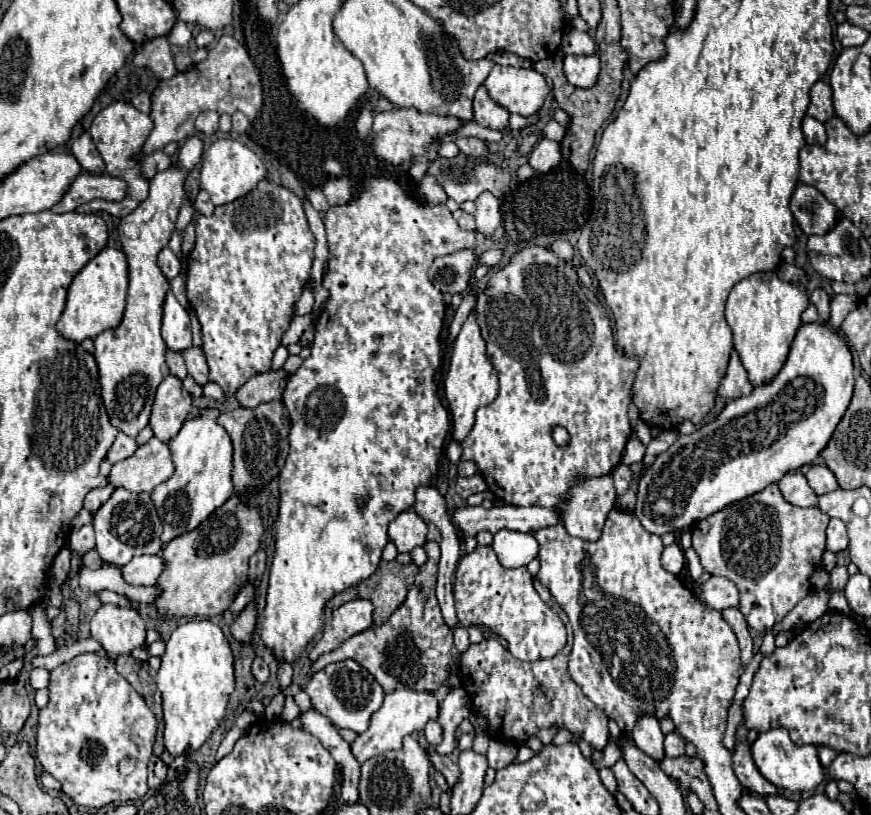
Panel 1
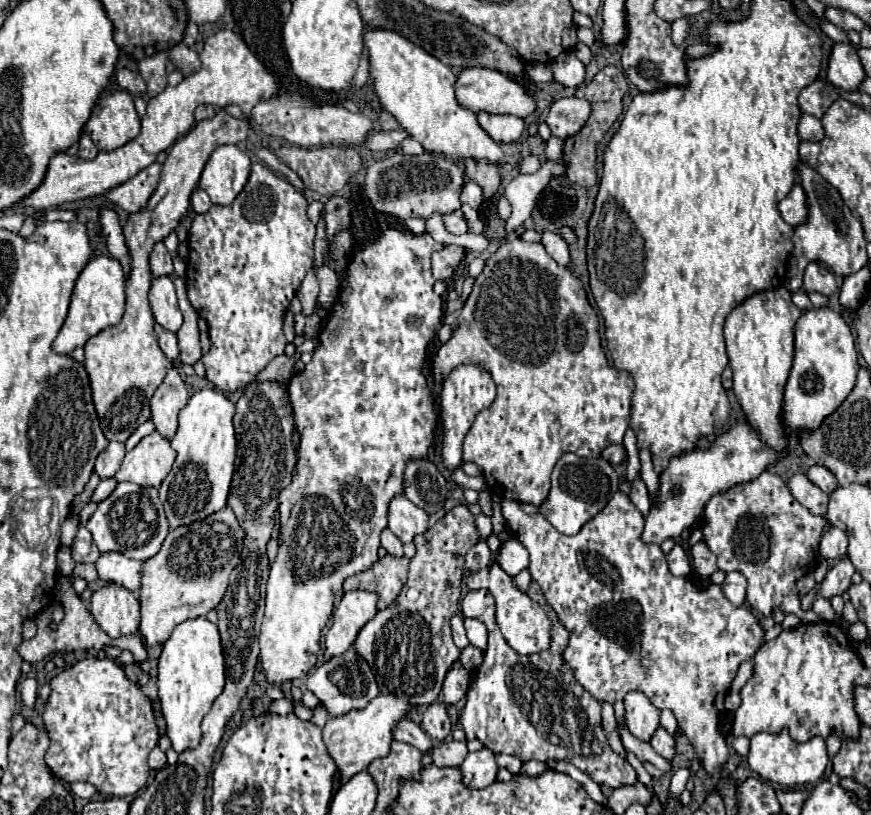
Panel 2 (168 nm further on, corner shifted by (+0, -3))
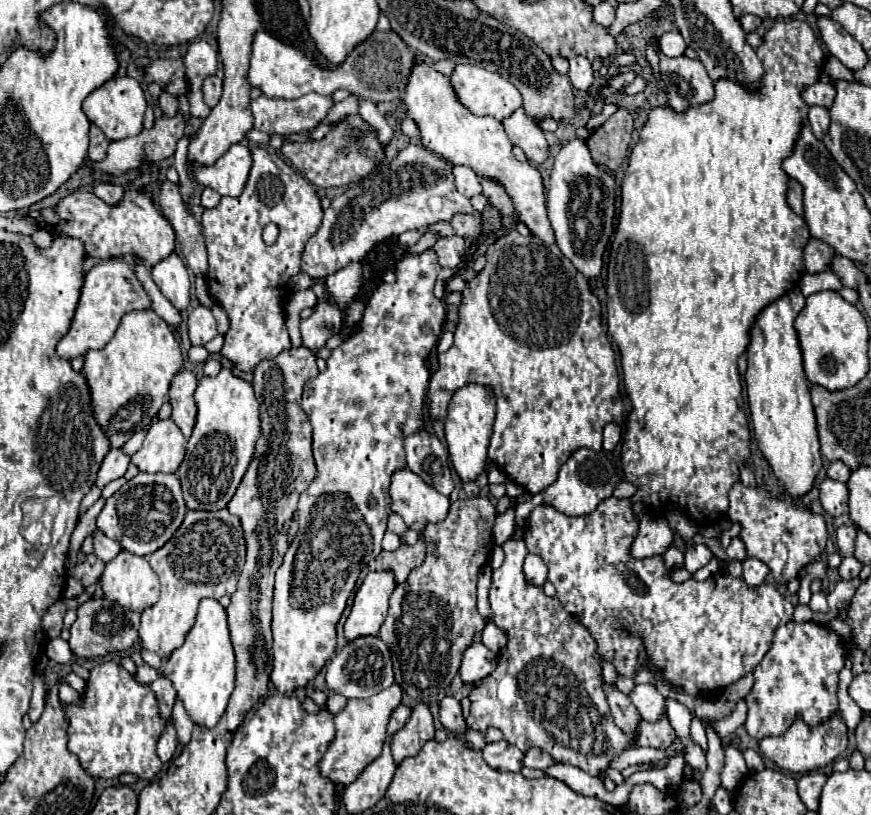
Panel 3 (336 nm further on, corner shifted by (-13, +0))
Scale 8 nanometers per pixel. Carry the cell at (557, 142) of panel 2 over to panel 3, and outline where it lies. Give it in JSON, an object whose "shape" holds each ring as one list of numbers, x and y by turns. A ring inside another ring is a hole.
{"shape":[[585,140,567,142,555,158,547,190,547,212,555,230,557,246,587,278,595,278,603,266,603,252,613,232,615,182,609,172,597,166]]}

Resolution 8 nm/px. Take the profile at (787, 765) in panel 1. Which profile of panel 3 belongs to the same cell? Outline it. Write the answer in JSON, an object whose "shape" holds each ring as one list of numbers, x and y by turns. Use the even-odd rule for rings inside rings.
{"shape":[[833,716,831,720,819,724,815,730,809,728,803,720,795,720,793,726,783,734,783,736,769,736,759,742,761,754,773,760,781,770,791,772,791,774,807,774,807,772,817,772,823,770,825,766,833,764,839,754,847,748,848,730,841,716]]}

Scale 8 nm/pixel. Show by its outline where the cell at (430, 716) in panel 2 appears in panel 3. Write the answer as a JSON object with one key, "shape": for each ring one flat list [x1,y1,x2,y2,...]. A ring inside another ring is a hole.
{"shape":[[445,696,439,702,439,722,443,724,443,728,451,734,461,734,467,730,465,718,461,714,461,704,457,698,453,696]]}

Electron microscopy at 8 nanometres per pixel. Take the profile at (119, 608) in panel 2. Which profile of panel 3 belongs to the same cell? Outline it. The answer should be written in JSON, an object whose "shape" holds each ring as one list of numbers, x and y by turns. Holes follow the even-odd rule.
{"shape":[[123,550,105,566,101,588,107,600,121,604,125,610,143,612,159,600,159,580,143,556]]}

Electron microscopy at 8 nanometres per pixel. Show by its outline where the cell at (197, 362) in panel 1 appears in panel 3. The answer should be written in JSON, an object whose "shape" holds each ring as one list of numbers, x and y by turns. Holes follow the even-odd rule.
{"shape":[[197,304,187,318,187,328,189,328,189,338,193,346,205,346,209,340,217,336,215,330,215,318,211,310,203,304]]}

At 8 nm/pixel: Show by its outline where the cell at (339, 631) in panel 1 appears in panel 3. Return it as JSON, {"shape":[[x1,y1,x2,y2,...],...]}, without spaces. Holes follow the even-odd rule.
{"shape":[[369,572,359,586,351,614,343,626,345,638,351,642,361,636,377,636,379,626,385,622,389,596,395,590,391,572]]}

